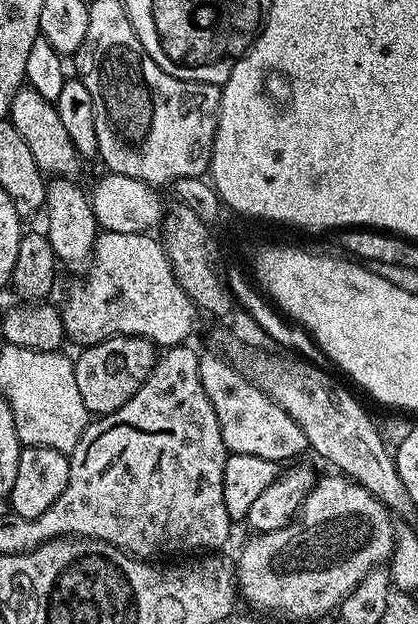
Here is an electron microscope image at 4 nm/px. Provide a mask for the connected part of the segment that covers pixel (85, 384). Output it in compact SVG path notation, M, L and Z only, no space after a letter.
M111 336L109 340L87 345L81 352L84 353L80 357L77 355L74 360L74 378L78 382L78 394L82 394L82 402L86 402L86 410L97 417L109 416L111 412L130 402L130 398L146 382L158 359L157 345L140 336Z

